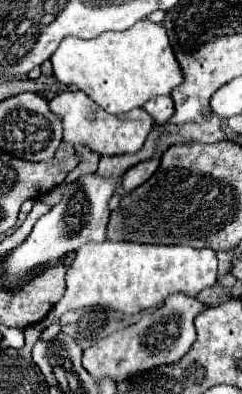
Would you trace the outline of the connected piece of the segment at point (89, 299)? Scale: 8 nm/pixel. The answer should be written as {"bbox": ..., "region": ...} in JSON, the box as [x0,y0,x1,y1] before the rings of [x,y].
{"bbox":[42,241,218,327],"region":[[[126,241],[86,243],[78,249],[70,269],[66,271],[68,289],[64,297],[42,319],[42,325],[50,327],[66,311],[80,307],[100,305],[112,307],[112,311],[120,311],[124,315],[136,315],[144,309],[164,305],[164,299],[172,293],[196,297],[202,289],[212,287],[218,281],[216,267],[218,261],[212,249],[194,249],[180,245],[142,245]]]}

